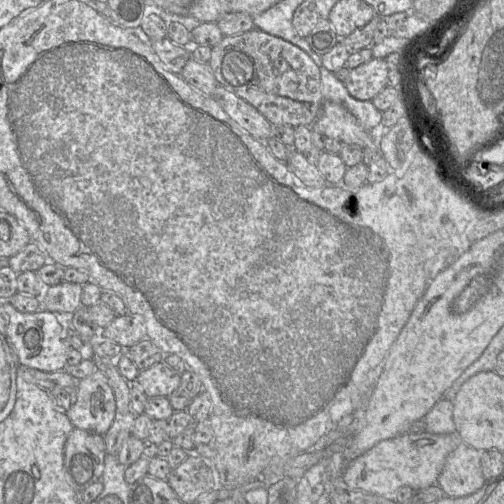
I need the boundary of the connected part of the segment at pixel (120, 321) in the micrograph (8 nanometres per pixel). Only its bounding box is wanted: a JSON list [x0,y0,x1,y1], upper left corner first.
[102,313,146,348]

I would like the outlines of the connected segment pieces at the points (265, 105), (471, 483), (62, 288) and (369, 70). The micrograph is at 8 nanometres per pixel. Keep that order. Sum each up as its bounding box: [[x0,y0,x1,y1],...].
[[208,28,323,126],[437,442,486,497],[34,281,82,316],[344,57,389,101]]

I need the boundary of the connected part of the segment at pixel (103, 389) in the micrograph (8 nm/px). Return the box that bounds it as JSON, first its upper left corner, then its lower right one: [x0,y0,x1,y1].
[67,370,115,435]

